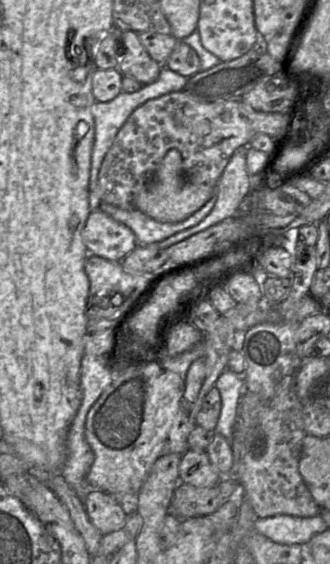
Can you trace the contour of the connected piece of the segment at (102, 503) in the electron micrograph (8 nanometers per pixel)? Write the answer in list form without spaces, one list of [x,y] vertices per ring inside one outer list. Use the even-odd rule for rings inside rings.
[[[92,490],[83,500],[87,515],[102,535],[122,529],[127,514],[114,496]]]

